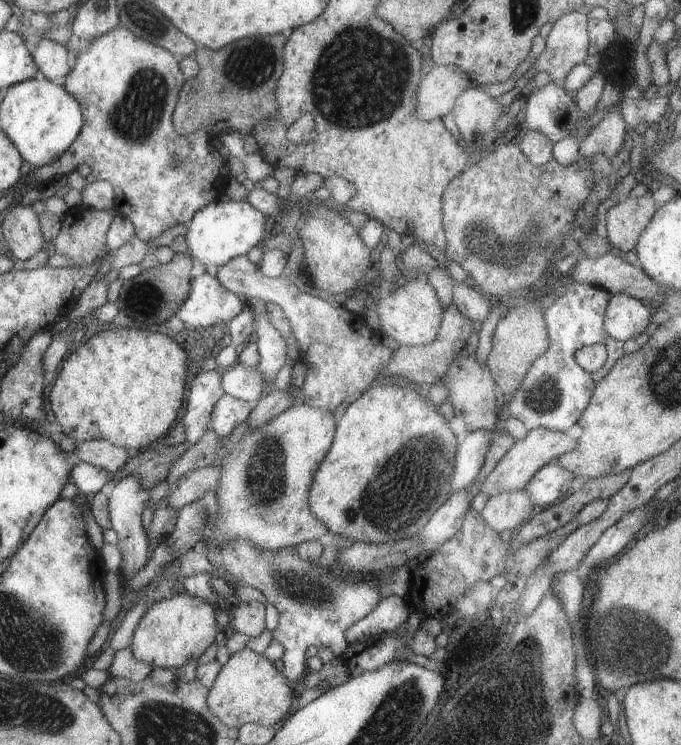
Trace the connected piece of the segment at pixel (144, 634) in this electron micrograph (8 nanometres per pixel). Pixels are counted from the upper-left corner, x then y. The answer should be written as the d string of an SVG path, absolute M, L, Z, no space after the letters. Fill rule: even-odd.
M187 592L175 594L167 600L160 600L146 609L133 631L129 650L135 660L149 664L151 668L173 670L191 660L197 660L217 636L215 607L201 597L190 596Z

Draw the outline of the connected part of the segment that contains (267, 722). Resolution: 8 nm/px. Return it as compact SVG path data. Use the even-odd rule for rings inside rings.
M243 649L230 654L227 662L220 666L220 672L208 690L206 703L209 712L227 728L239 728L245 723L271 727L283 720L283 716L295 704L296 691L273 666L272 661L262 654Z

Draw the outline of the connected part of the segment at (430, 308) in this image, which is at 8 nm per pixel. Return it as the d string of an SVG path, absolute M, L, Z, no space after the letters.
M416 275L409 276L405 284L403 284L402 286L399 286L399 288L395 288L395 290L389 293L388 296L385 296L385 298L379 299L378 304L374 306L373 308L376 314L378 315L378 320L380 322L379 332L381 334L386 334L387 336L390 336L391 338L393 338L394 340L396 340L398 343L400 343L403 346L413 346L413 345L425 346L425 344L429 344L430 342L433 342L433 340L436 339L437 332L439 332L443 309L442 309L441 303L439 302L439 299L437 298L437 295L435 294L435 290L423 276L416 276Z

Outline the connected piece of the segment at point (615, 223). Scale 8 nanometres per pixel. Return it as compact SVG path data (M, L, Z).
M650 194L627 197L611 206L605 214L606 236L615 250L623 255L635 248L639 234L647 228L656 209Z

